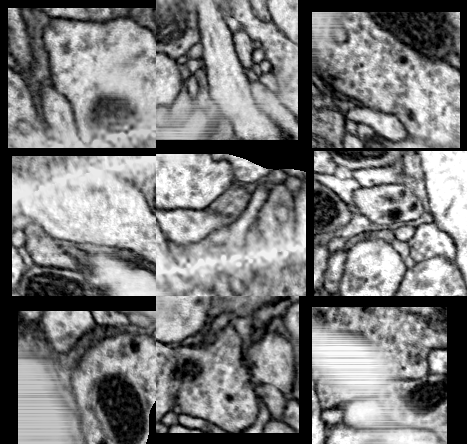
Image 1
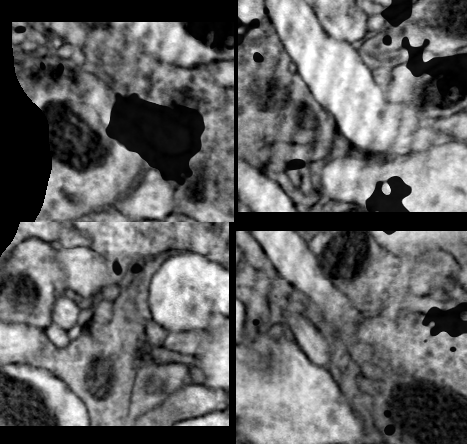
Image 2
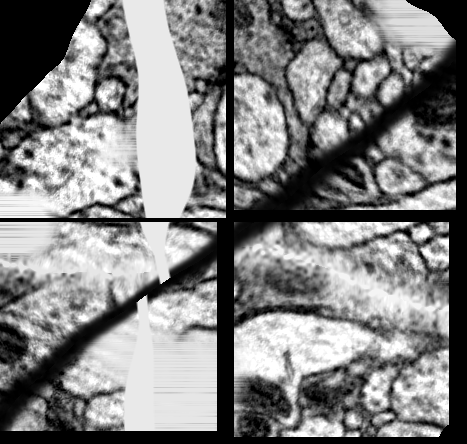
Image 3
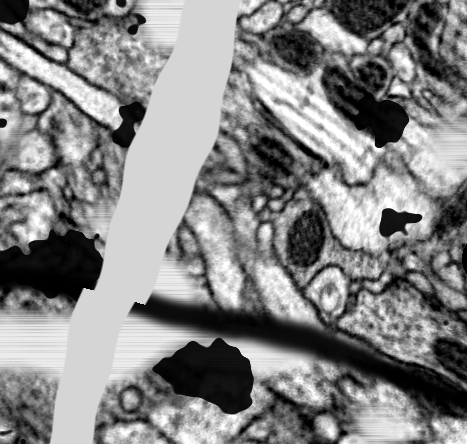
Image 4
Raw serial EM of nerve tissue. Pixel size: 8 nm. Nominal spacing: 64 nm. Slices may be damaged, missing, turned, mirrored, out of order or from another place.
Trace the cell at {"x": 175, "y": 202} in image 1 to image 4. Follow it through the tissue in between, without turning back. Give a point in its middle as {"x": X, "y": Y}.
{"x": 210, "y": 419}

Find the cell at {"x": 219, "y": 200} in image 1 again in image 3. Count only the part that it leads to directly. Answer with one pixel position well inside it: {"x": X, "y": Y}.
{"x": 216, "y": 24}

